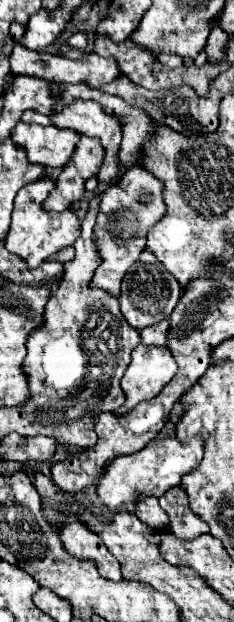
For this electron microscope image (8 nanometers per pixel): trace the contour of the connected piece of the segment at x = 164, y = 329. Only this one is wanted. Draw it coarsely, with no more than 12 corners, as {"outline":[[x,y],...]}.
{"outline":[[170,321],[140,331],[144,345],[166,345]]}

